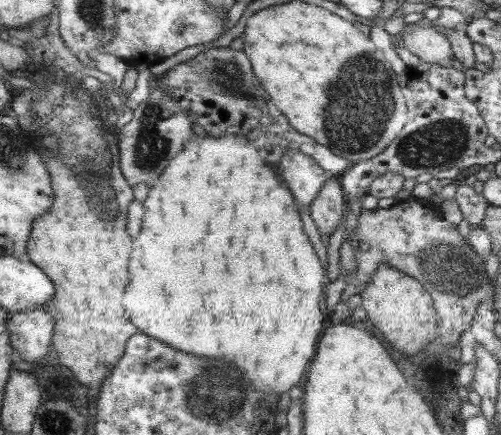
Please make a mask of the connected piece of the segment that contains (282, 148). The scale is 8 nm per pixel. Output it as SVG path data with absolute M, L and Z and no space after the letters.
M224 41L205 46L205 49L194 57L156 76L151 85L157 86L159 90L163 90L165 96L175 100L206 133L211 137L223 137L231 133L253 138L253 145L258 150L259 157L272 163L277 163L287 150L301 150L333 176L339 176L351 165L347 160L333 154L329 148L297 133L289 125L261 84L253 77L252 66L242 50L233 51Z

